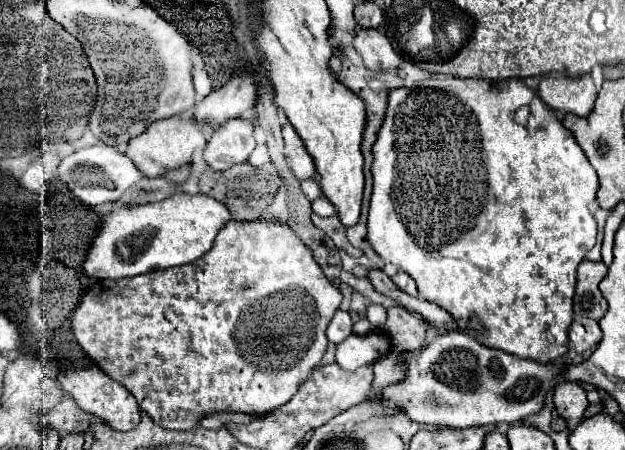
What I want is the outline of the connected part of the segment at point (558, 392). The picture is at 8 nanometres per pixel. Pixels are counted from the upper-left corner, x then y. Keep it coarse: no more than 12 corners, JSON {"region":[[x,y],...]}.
{"region":[[560,380],[554,406],[562,418],[580,420],[588,406],[578,382]]}

